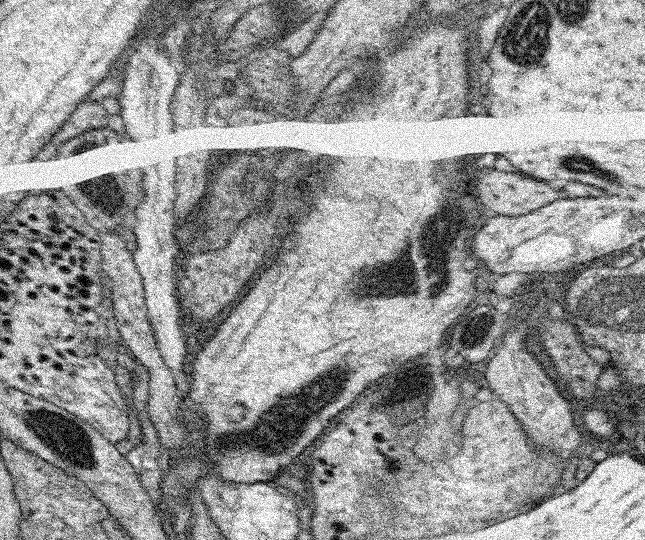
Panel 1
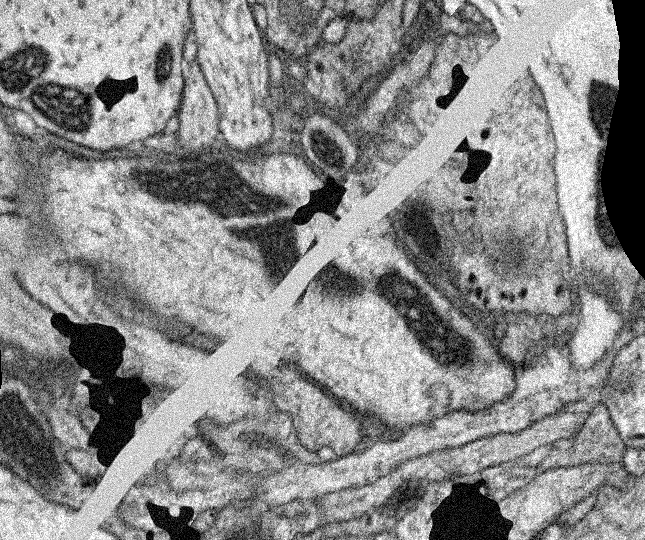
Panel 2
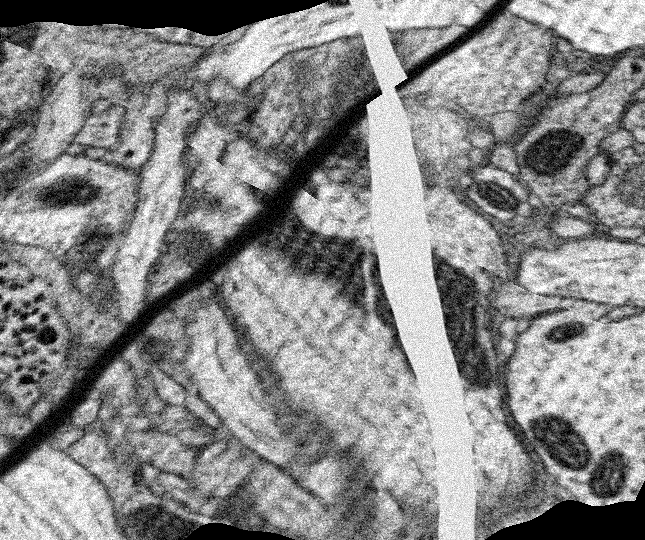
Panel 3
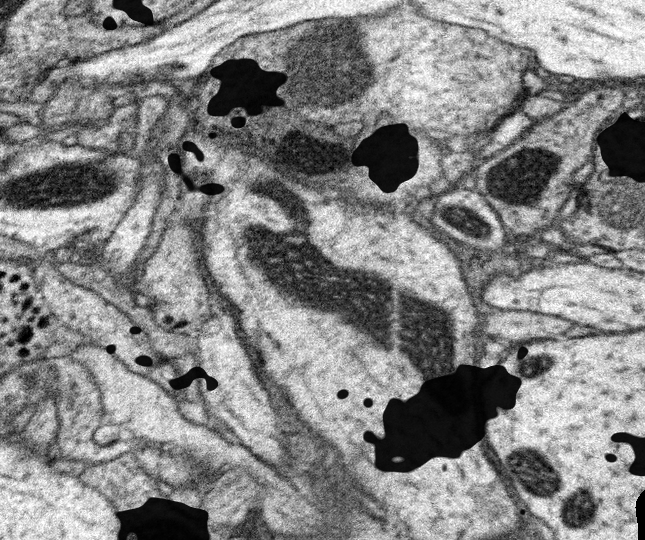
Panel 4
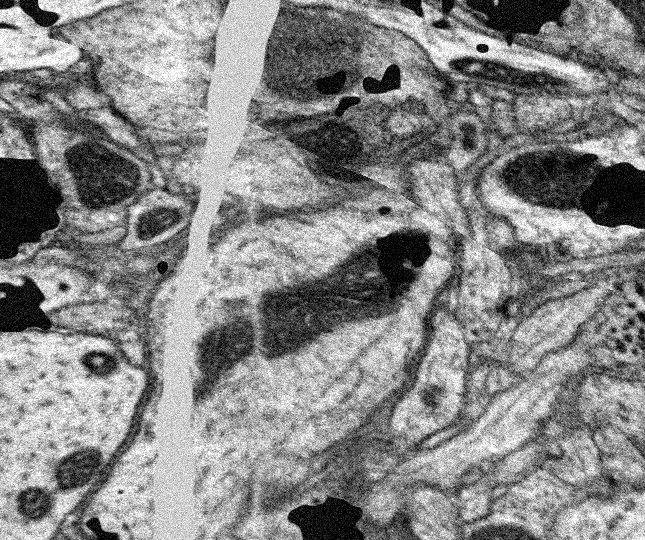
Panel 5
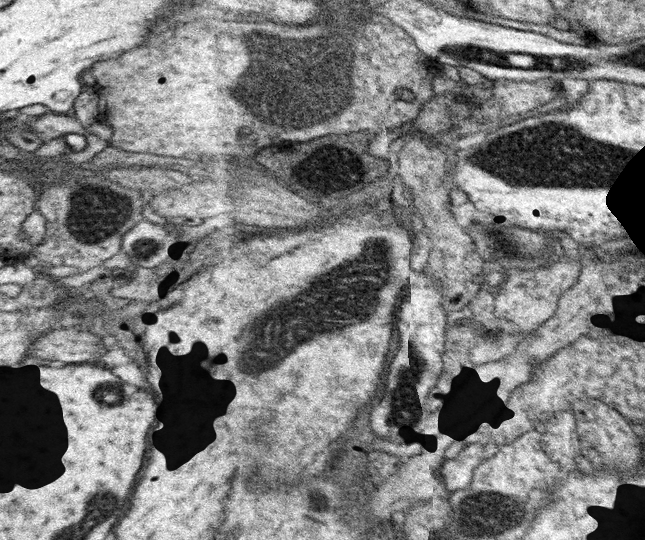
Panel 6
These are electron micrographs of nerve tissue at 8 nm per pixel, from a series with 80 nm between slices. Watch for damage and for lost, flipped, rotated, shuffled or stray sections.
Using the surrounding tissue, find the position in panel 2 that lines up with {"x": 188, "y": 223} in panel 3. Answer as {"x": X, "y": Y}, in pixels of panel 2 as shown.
{"x": 403, "y": 415}

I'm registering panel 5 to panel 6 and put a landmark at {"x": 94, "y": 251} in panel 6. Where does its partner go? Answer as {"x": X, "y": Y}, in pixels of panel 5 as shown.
{"x": 99, "y": 222}

